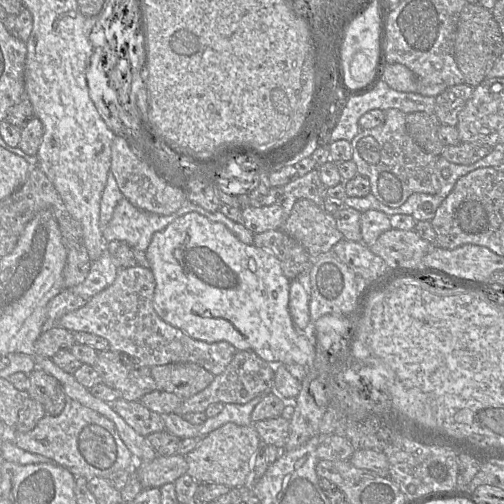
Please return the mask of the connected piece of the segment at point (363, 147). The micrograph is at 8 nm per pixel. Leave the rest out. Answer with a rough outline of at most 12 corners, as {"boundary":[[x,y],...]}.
{"boundary":[[407,114],[351,141],[371,193],[398,208],[437,194],[437,157],[406,129]]}

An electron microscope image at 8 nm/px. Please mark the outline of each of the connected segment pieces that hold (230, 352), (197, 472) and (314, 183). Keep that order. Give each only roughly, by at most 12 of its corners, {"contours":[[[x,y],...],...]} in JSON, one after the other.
{"contours":[[[137,265],[57,325],[153,367],[221,374],[238,350],[193,339],[153,308]],[[226,423],[185,456],[197,483],[250,482],[261,439]],[[318,168],[284,189],[283,224],[294,204],[308,199],[323,207],[327,187]]]}

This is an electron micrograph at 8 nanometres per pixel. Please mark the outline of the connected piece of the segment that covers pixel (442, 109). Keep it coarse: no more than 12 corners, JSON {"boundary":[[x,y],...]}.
{"boundary":[[463,83],[436,96],[434,114],[456,126],[474,87]]}

